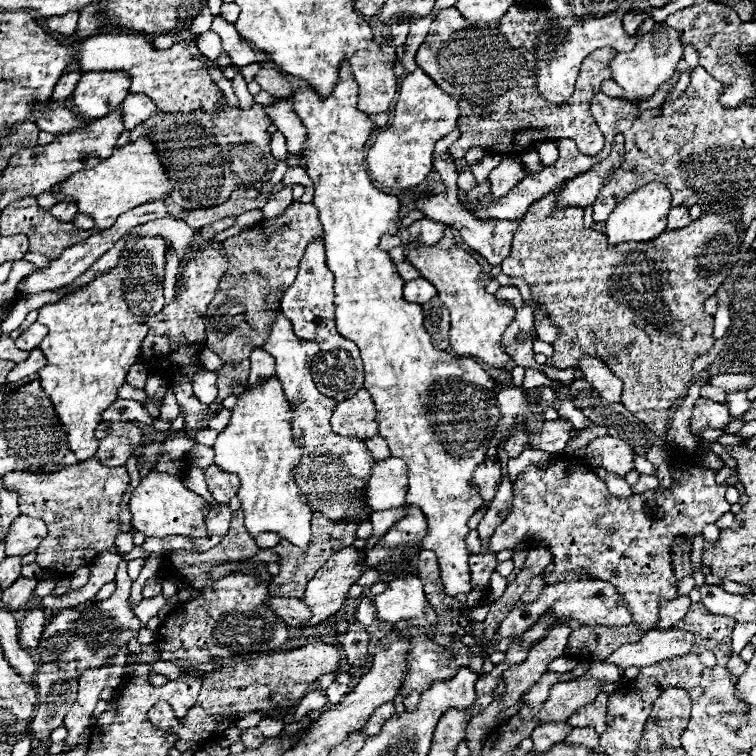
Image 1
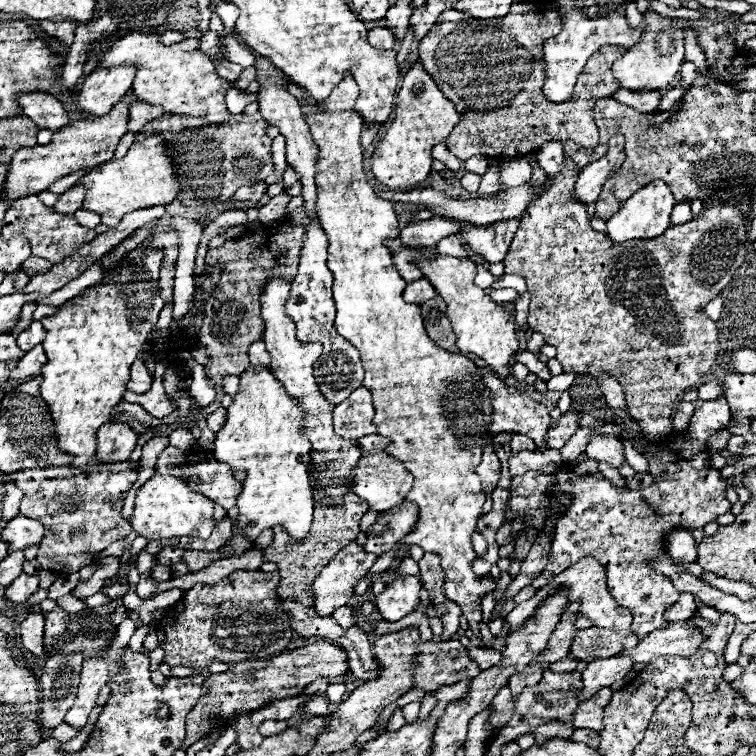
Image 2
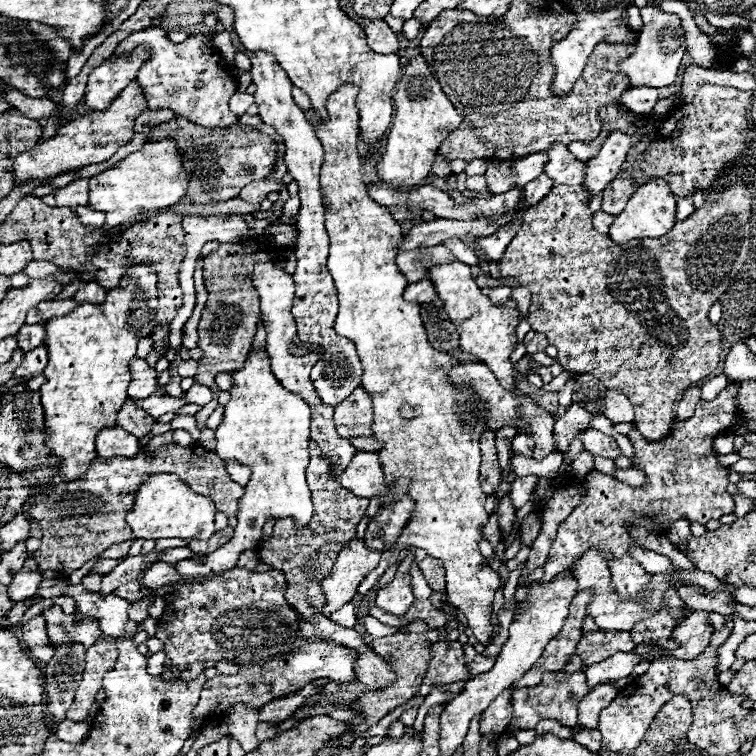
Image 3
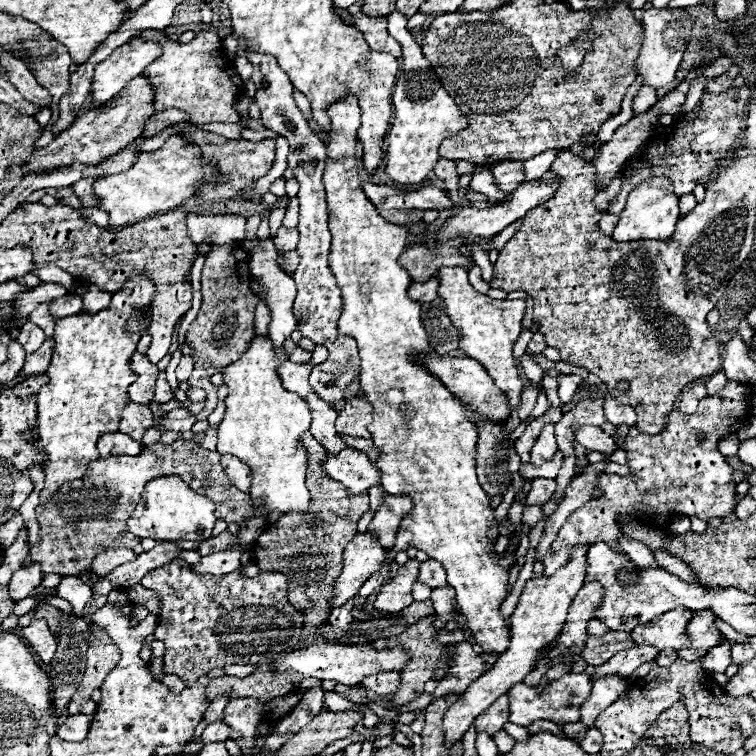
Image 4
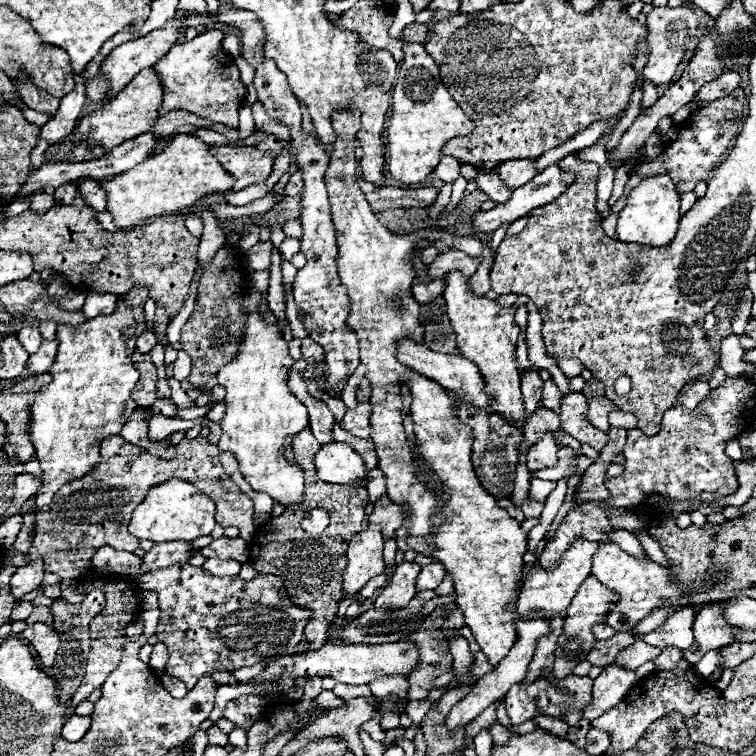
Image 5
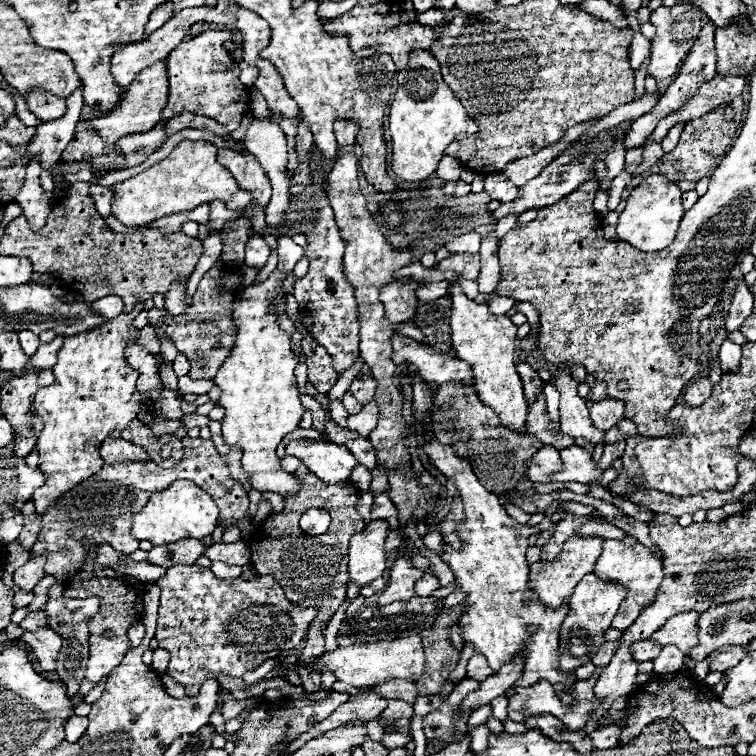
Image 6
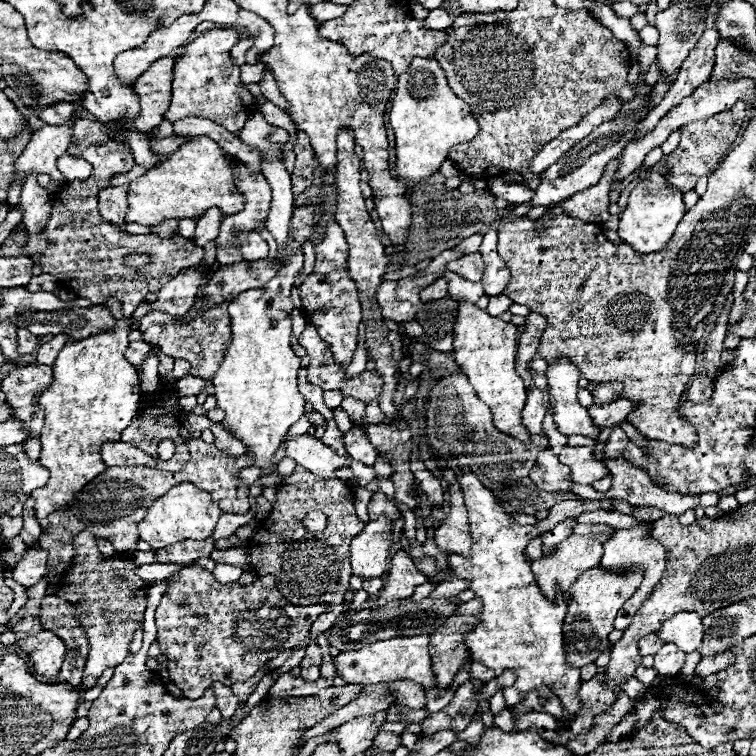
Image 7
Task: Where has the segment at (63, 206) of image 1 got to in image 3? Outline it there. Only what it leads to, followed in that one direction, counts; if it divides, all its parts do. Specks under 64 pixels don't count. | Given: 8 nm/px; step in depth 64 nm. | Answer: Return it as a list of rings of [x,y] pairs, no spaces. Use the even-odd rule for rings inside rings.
[[[80,178],[64,188],[58,188],[54,196],[56,196],[56,206],[68,206],[72,210],[76,206],[88,206],[88,178]]]

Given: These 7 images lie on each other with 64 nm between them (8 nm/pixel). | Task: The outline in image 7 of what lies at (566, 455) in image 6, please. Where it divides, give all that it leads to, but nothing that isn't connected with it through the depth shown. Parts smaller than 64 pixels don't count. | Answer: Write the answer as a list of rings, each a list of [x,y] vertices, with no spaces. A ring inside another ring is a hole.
[[[564,446],[560,462],[570,466],[572,480],[576,484],[594,484],[596,480],[608,476],[606,464],[596,460],[594,450],[588,446]]]

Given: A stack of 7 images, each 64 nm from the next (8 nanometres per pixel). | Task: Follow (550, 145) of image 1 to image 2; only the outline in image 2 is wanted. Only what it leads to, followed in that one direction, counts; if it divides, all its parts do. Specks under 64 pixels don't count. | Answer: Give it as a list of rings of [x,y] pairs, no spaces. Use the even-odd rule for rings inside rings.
[[[548,142],[538,150],[538,162],[540,166],[546,170],[546,174],[552,178],[550,188],[546,188],[544,194],[540,194],[534,202],[530,202],[528,210],[524,212],[524,218],[520,220],[520,228],[510,244],[510,250],[504,258],[504,274],[518,274],[526,280],[528,290],[532,294],[530,300],[530,322],[528,326],[536,332],[540,332],[546,338],[546,344],[554,346],[558,350],[556,360],[562,364],[564,372],[576,372],[576,374],[610,374],[614,376],[626,394],[626,402],[628,402],[628,410],[630,416],[634,420],[638,420],[642,434],[646,438],[662,438],[672,434],[672,410],[674,410],[674,402],[678,400],[678,396],[682,396],[686,390],[690,390],[692,386],[696,386],[696,382],[710,372],[710,368],[716,364],[718,358],[718,330],[716,324],[706,316],[704,308],[706,304],[716,298],[732,280],[734,272],[742,266],[744,258],[746,258],[746,242],[748,242],[748,226],[746,226],[746,214],[740,210],[742,202],[724,202],[724,204],[716,204],[710,208],[704,208],[698,216],[694,216],[692,220],[688,220],[686,224],[678,224],[672,226],[670,230],[666,230],[660,238],[652,238],[652,242],[622,242],[622,244],[614,244],[606,234],[592,230],[590,220],[588,220],[588,212],[586,212],[586,204],[578,202],[572,196],[572,186],[576,186],[576,178],[580,174],[580,168],[574,166],[574,162],[568,162],[564,158],[564,144],[560,142]]]

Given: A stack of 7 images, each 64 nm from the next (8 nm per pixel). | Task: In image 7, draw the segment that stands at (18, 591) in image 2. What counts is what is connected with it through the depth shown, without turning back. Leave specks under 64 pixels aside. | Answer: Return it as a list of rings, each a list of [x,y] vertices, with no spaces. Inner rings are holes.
[[[34,542],[32,546],[28,546],[28,552],[16,562],[12,570],[12,578],[26,588],[34,586],[46,574],[46,560],[48,560],[48,552],[38,550],[38,542]]]

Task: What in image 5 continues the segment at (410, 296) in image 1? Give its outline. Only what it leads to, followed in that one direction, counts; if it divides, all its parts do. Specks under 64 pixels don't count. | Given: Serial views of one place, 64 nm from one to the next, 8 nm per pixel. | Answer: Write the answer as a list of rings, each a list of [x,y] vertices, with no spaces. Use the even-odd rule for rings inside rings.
[[[436,278],[434,282],[430,284],[424,284],[424,282],[414,282],[412,286],[412,296],[424,304],[424,302],[432,302],[436,300],[438,296],[444,294],[444,278]]]

